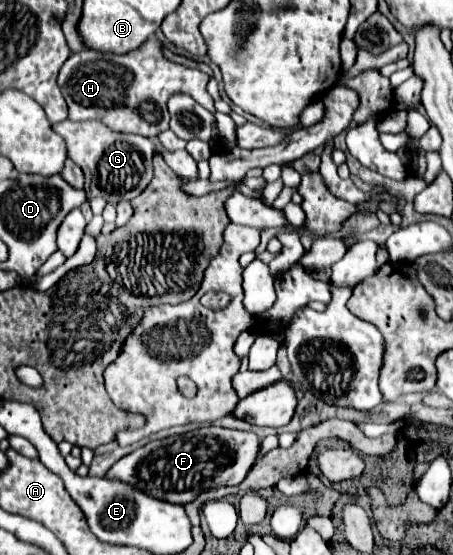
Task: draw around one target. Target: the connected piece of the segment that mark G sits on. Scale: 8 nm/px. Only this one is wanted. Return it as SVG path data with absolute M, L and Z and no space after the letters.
M63 120L53 124L53 130L63 136L67 144L69 158L77 162L85 174L85 192L89 198L103 196L109 204L117 204L121 200L133 200L139 196L153 178L153 140L137 134L121 134L113 132L99 120L91 122L71 122Z

